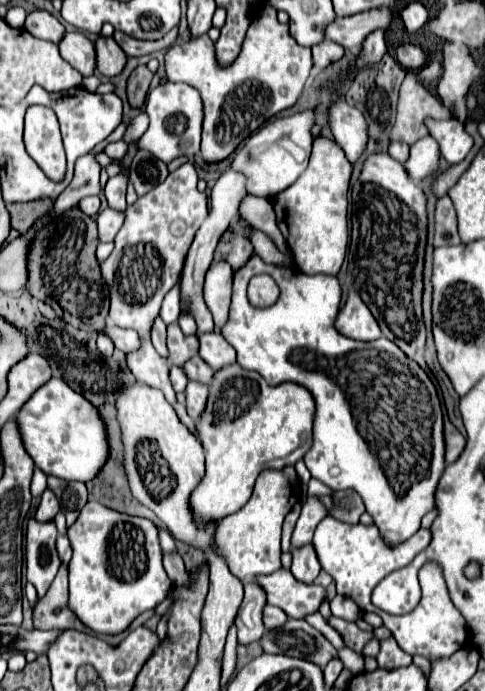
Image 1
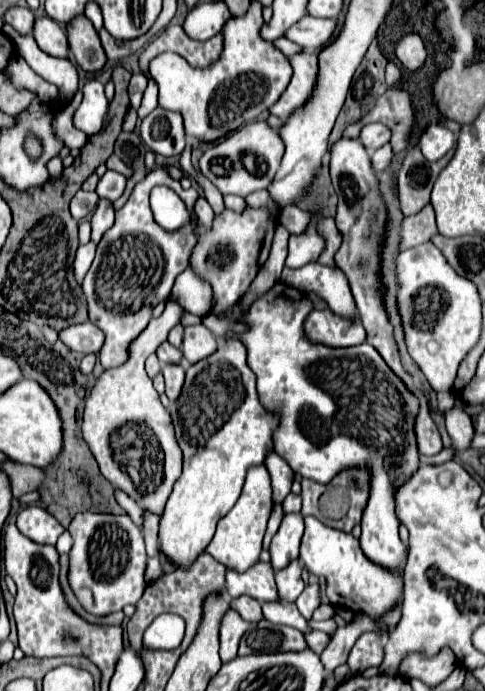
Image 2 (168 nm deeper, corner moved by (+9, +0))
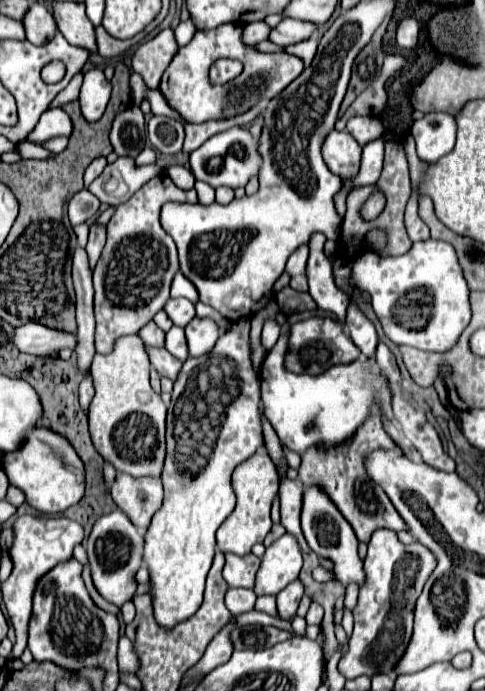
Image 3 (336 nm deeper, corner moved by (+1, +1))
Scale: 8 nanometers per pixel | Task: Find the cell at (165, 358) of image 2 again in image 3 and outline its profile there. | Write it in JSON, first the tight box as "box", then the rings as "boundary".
{"box":[137,321,165,347],"boundary":[[[149,321],[143,329],[139,329],[137,335],[139,335],[139,337],[143,339],[143,343],[147,343],[147,345],[163,347],[163,337],[165,337],[165,333],[155,325],[155,321]]]}

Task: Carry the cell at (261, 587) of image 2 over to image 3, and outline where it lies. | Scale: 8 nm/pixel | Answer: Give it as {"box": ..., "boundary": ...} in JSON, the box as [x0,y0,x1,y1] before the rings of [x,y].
{"box":[223,553,259,587],"boundary":[[[225,553],[225,565],[223,565],[223,579],[227,581],[229,587],[247,587],[255,583],[255,573],[259,569],[259,557],[253,553],[247,555],[235,555],[235,553]]]}

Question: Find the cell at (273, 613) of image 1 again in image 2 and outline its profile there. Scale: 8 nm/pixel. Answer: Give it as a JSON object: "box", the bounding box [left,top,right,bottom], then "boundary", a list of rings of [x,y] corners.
{"box":[231,596,263,624],"boundary":[[[247,596],[235,598],[235,600],[231,600],[231,608],[235,608],[243,616],[243,620],[247,620],[251,624],[257,624],[263,620],[261,602],[257,602],[255,598],[247,598]]]}

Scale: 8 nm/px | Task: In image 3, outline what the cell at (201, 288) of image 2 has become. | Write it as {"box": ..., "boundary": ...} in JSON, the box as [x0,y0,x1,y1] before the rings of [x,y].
{"box":[171,273,197,303],"boundary":[[[177,273],[171,281],[171,297],[185,297],[191,303],[197,303],[197,293],[195,293],[195,285],[191,285],[191,281],[187,281],[187,277],[183,277],[183,273]]]}

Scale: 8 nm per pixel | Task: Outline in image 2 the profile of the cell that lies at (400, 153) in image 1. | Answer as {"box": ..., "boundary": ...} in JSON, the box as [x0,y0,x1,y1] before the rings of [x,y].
{"box":[361,124,391,154],"boundary":[[[367,124],[363,130],[361,130],[361,138],[363,146],[367,148],[369,154],[373,154],[379,146],[387,144],[391,140],[391,130],[383,124]]]}

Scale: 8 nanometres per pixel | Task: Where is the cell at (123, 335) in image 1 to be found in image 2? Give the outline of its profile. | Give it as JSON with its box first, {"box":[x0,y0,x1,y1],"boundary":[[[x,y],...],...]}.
{"box":[59,322,105,354],"boundary":[[[91,322],[75,324],[75,326],[69,326],[67,330],[61,330],[59,332],[59,338],[67,346],[71,346],[71,350],[83,352],[83,354],[89,354],[89,352],[95,352],[97,354],[103,348],[103,342],[105,342],[103,330],[99,330]]]}

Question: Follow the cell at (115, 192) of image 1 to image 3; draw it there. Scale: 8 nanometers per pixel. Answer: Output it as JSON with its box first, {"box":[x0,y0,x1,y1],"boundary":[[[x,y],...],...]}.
{"box":[85,225,105,269],"boundary":[[[91,225],[89,243],[87,243],[87,247],[85,247],[85,251],[87,251],[87,257],[89,257],[89,267],[91,267],[91,269],[95,269],[97,261],[99,261],[99,257],[101,257],[103,245],[105,245],[105,227]]]}

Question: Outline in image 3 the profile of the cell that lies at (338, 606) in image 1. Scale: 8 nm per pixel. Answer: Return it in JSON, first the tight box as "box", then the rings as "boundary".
{"box":[305,603,323,625],"boundary":[[[311,603],[307,615],[305,615],[307,625],[319,625],[323,621],[323,607],[319,603]]]}

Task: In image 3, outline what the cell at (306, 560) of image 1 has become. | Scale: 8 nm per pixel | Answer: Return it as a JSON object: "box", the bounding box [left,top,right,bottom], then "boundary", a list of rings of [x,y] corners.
{"box":[277,581,303,619],"boundary":[[[293,581],[293,585],[287,585],[287,589],[283,589],[277,595],[277,613],[281,619],[293,619],[297,613],[297,605],[299,599],[303,597],[303,585],[301,581]]]}

